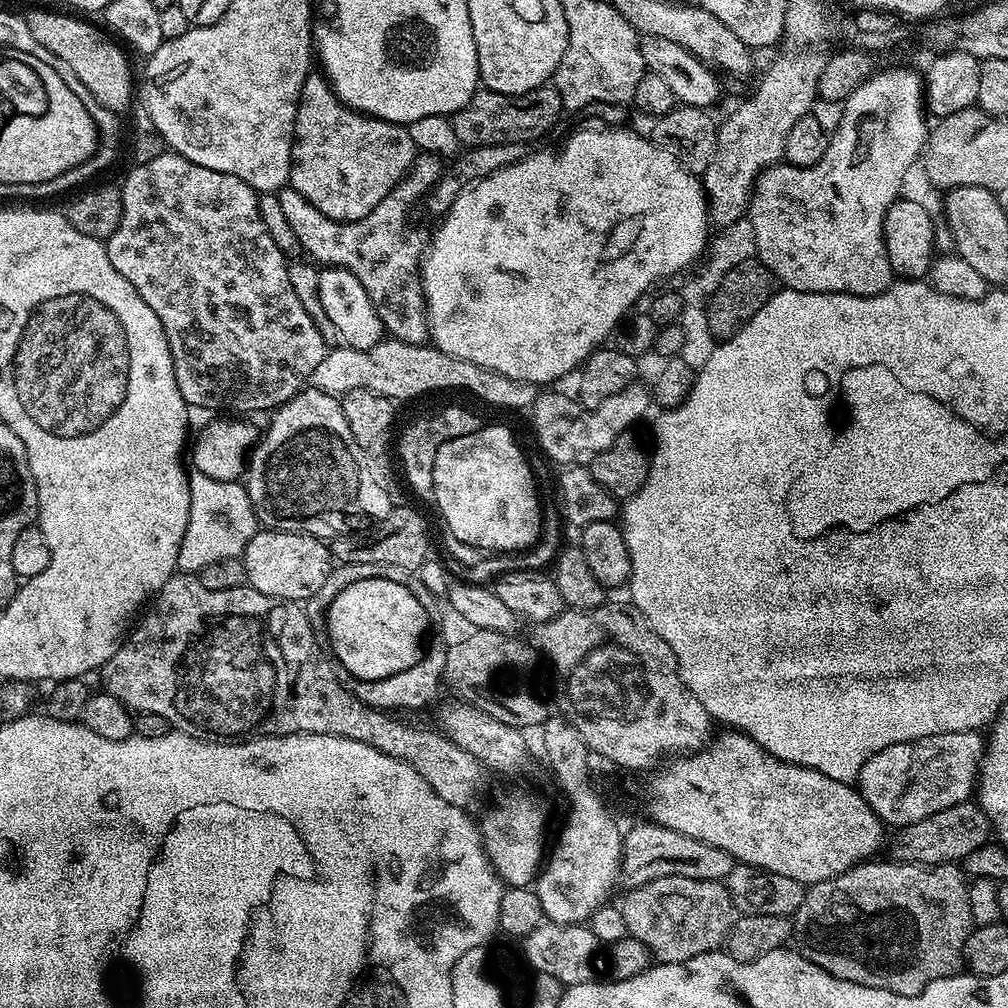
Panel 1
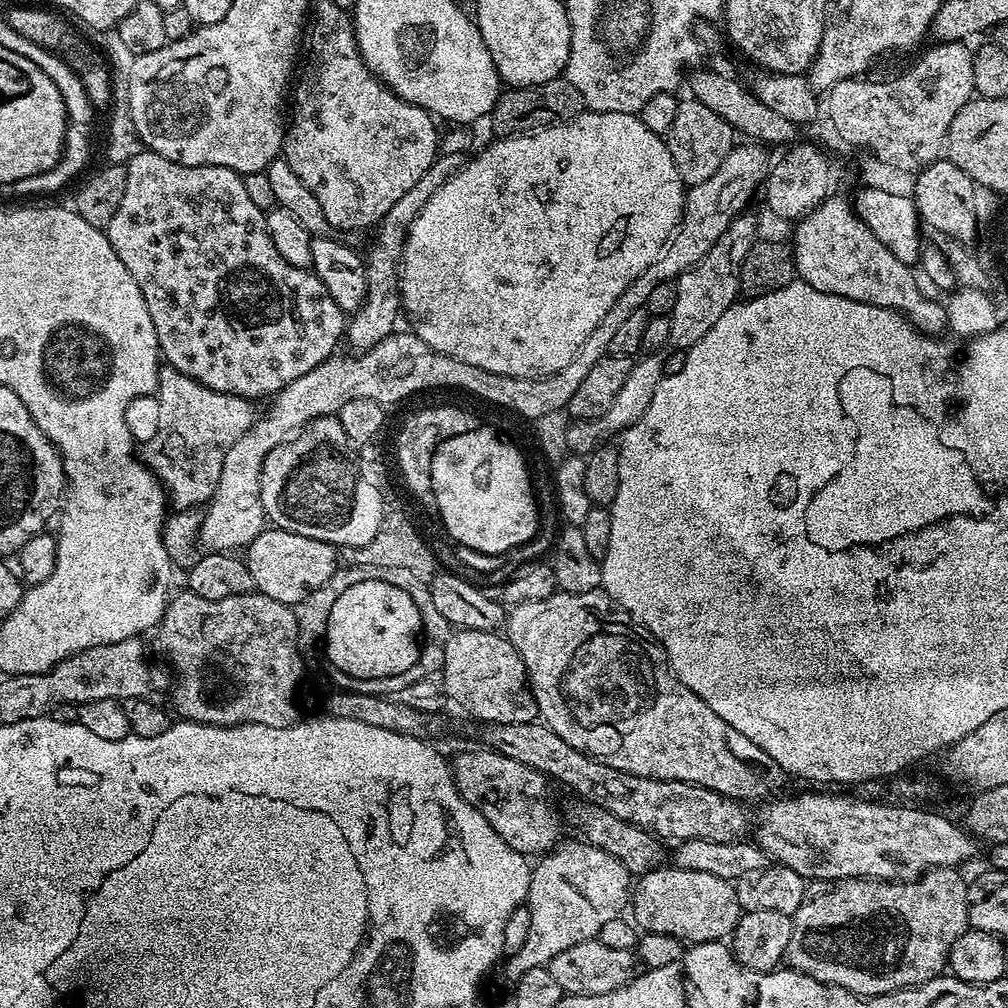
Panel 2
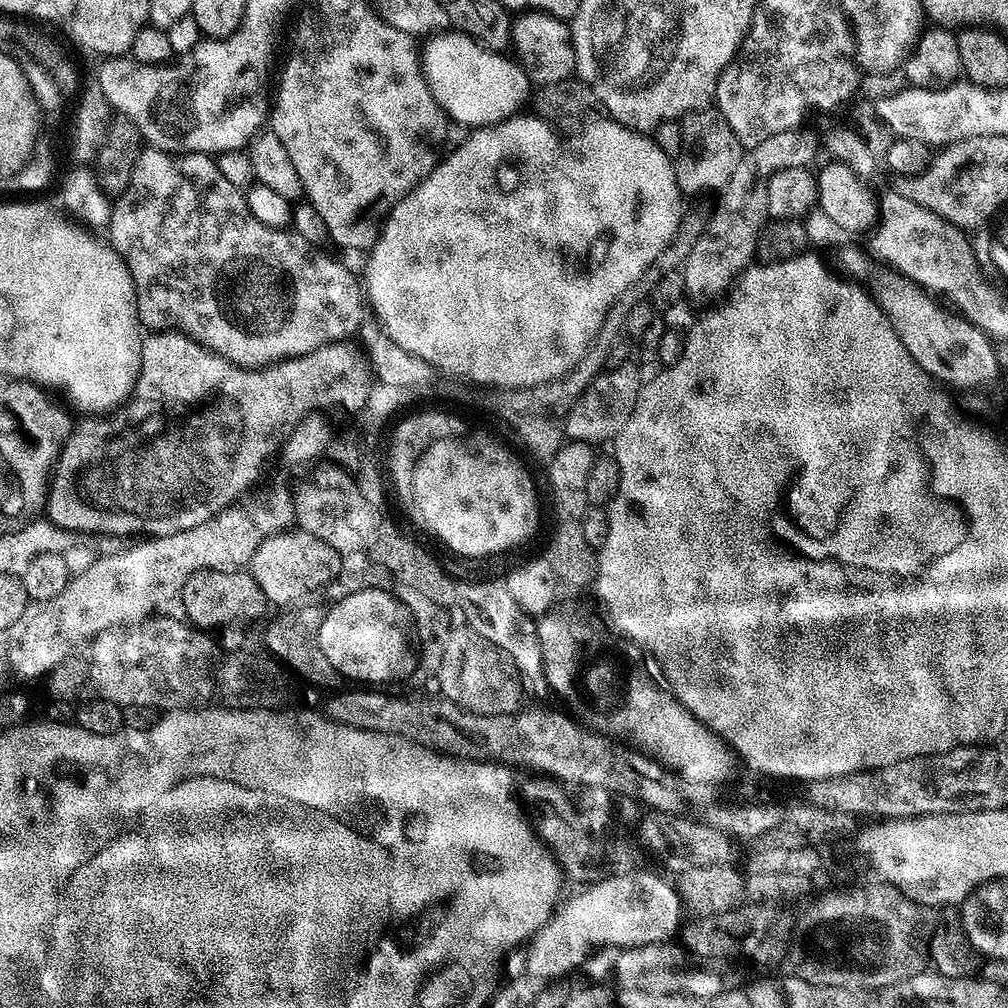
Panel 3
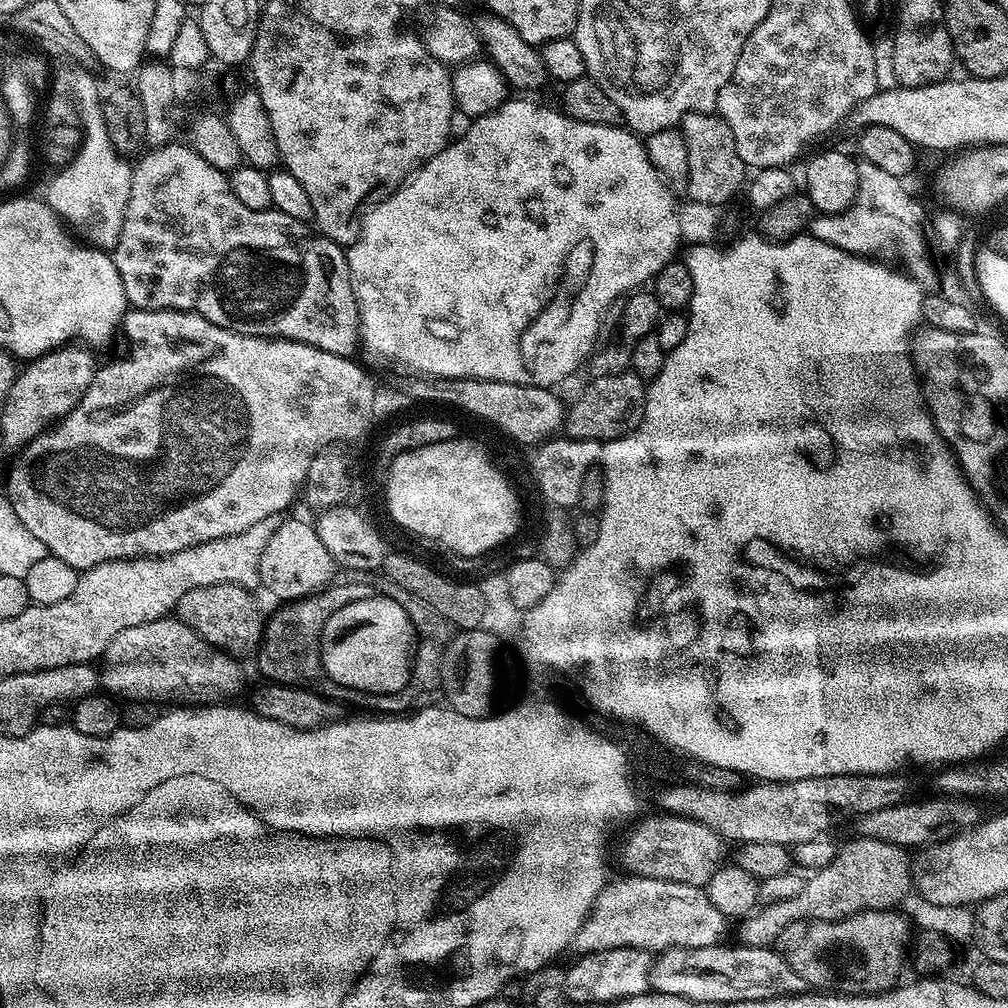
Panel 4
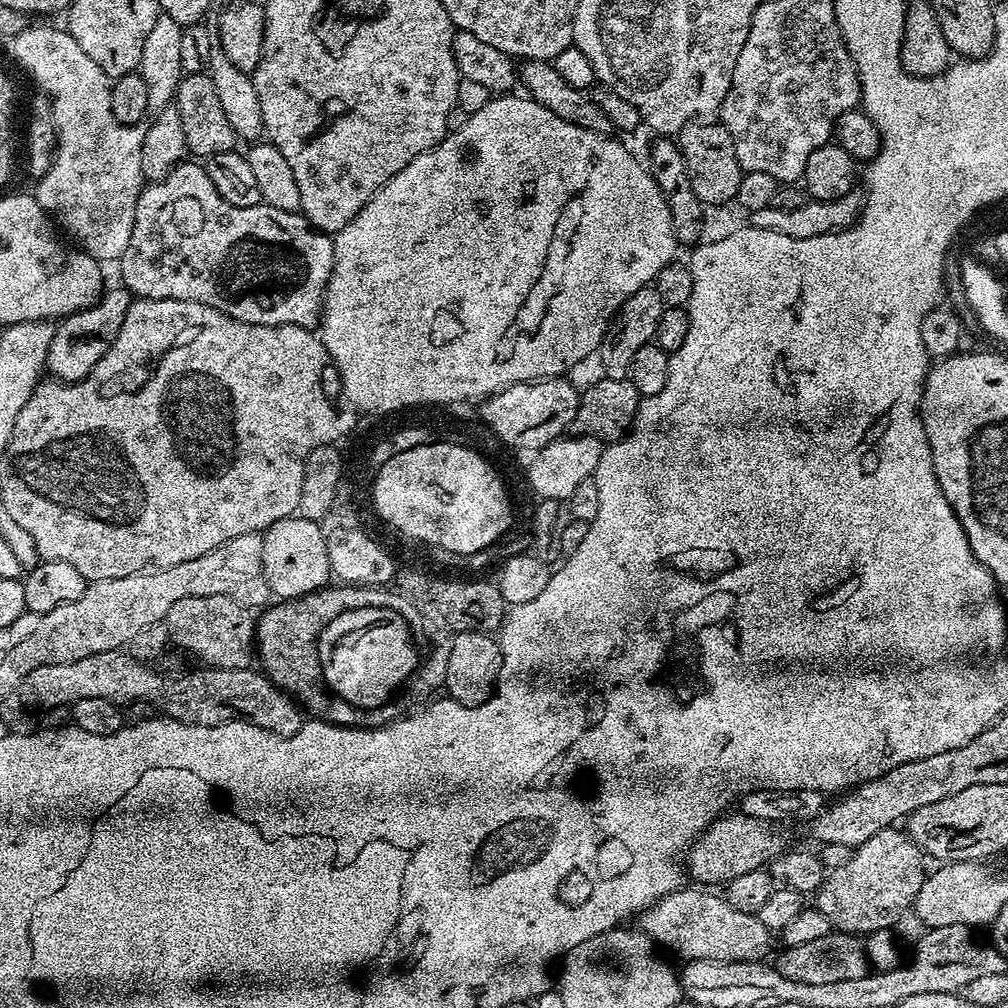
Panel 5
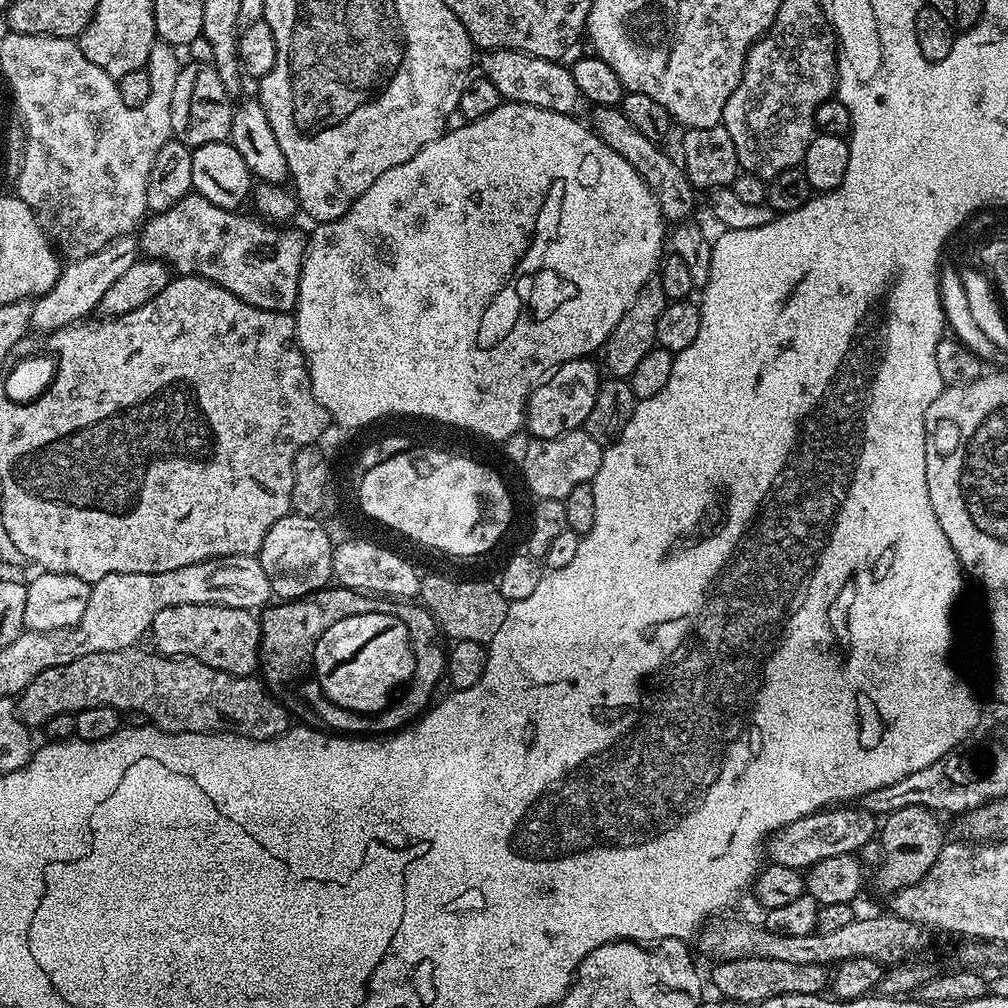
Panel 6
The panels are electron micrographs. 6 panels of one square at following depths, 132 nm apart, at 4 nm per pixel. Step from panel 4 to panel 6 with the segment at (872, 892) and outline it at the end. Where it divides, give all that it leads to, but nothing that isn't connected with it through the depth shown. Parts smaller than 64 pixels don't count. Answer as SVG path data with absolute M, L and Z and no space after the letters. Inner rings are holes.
M922 805L906 806L905 809L894 810L883 817L882 827L878 832L881 849L880 864L874 869L876 884L885 894L896 892L900 888L912 886L934 866L938 854L943 850L946 837L940 825L941 817Z

